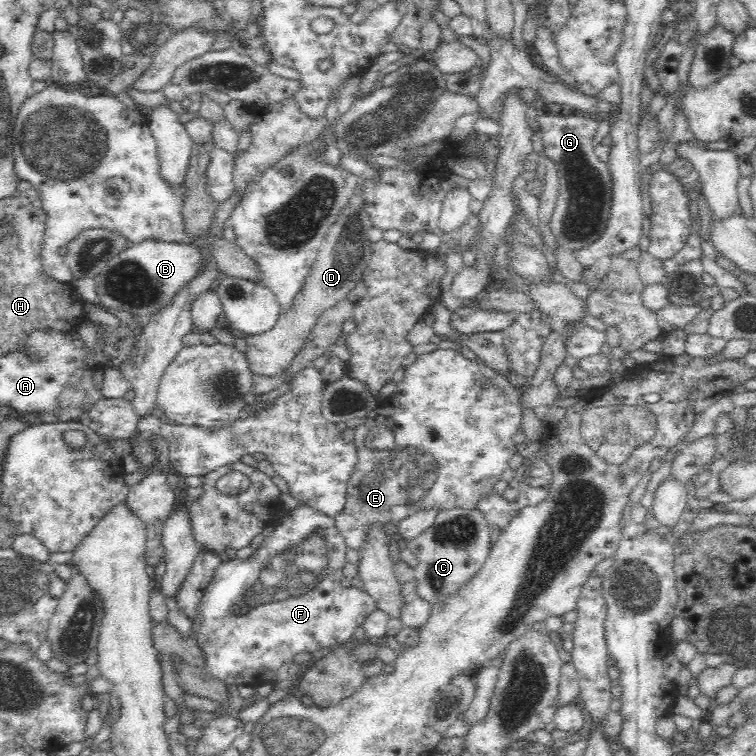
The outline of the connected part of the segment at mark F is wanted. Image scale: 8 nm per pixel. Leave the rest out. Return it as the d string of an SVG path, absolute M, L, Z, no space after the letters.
M301 503L288 515L280 516L271 535L264 538L261 547L247 559L225 558L203 591L196 614L190 618L191 634L200 652L204 653L206 676L224 685L243 684L254 688L269 683L282 664L296 654L309 652L318 656L337 644L352 640L354 630L377 609L377 605L366 590L340 584L347 550L344 538L334 526L334 519Z

